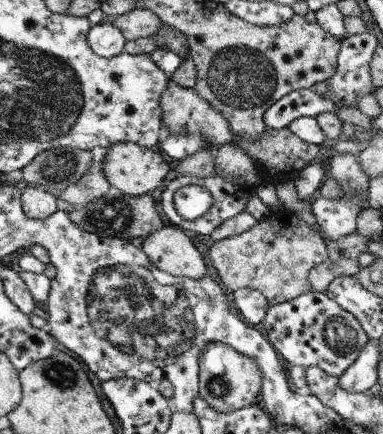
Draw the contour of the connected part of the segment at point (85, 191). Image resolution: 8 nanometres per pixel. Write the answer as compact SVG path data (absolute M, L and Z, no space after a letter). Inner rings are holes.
M96 147L91 151L94 160L90 170L76 184L68 186L66 190L57 194L57 197L76 208L88 206L90 202L106 196L106 193L110 190L111 184L106 180L104 168L102 168L107 149Z

